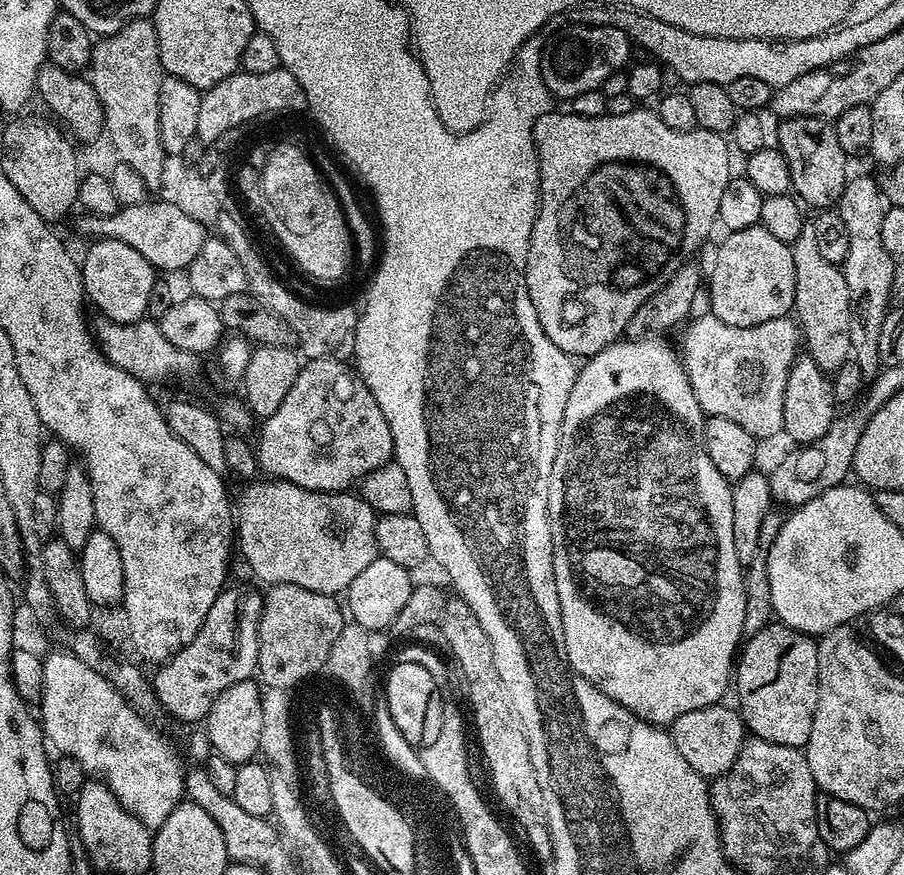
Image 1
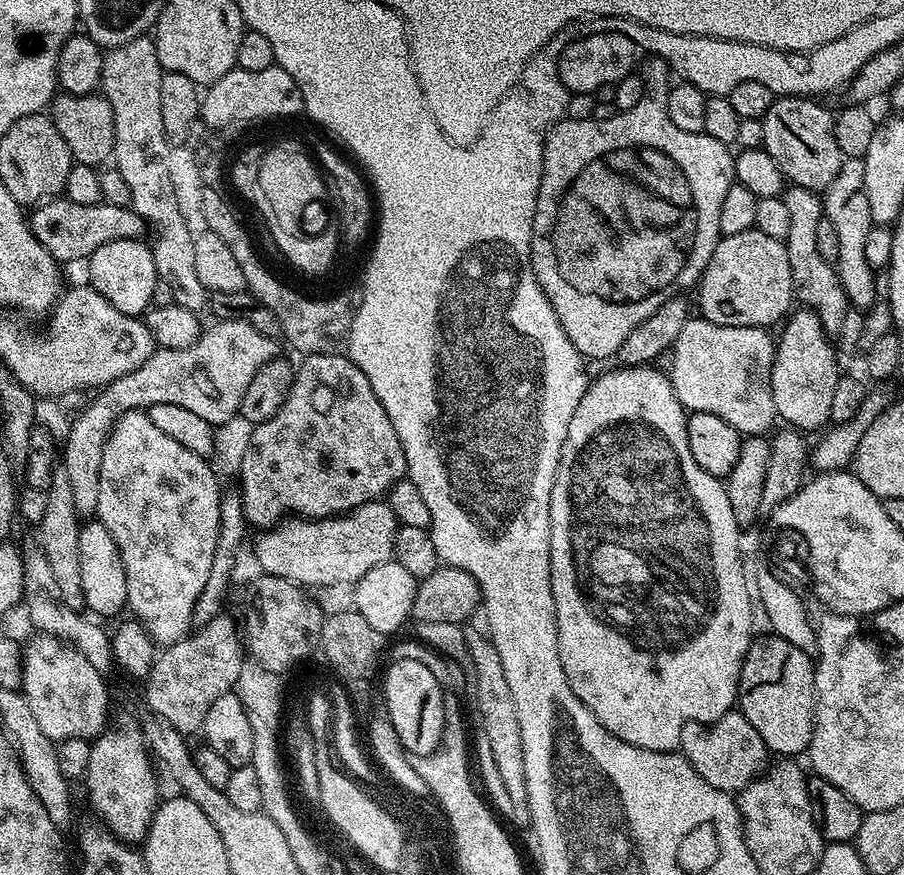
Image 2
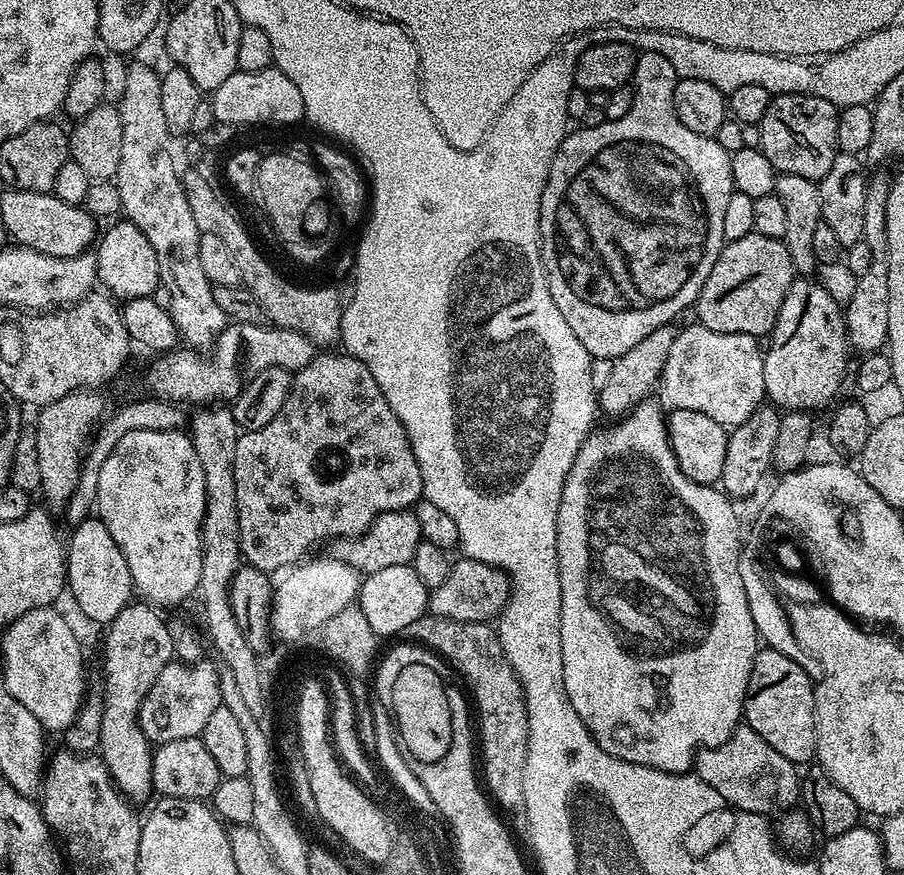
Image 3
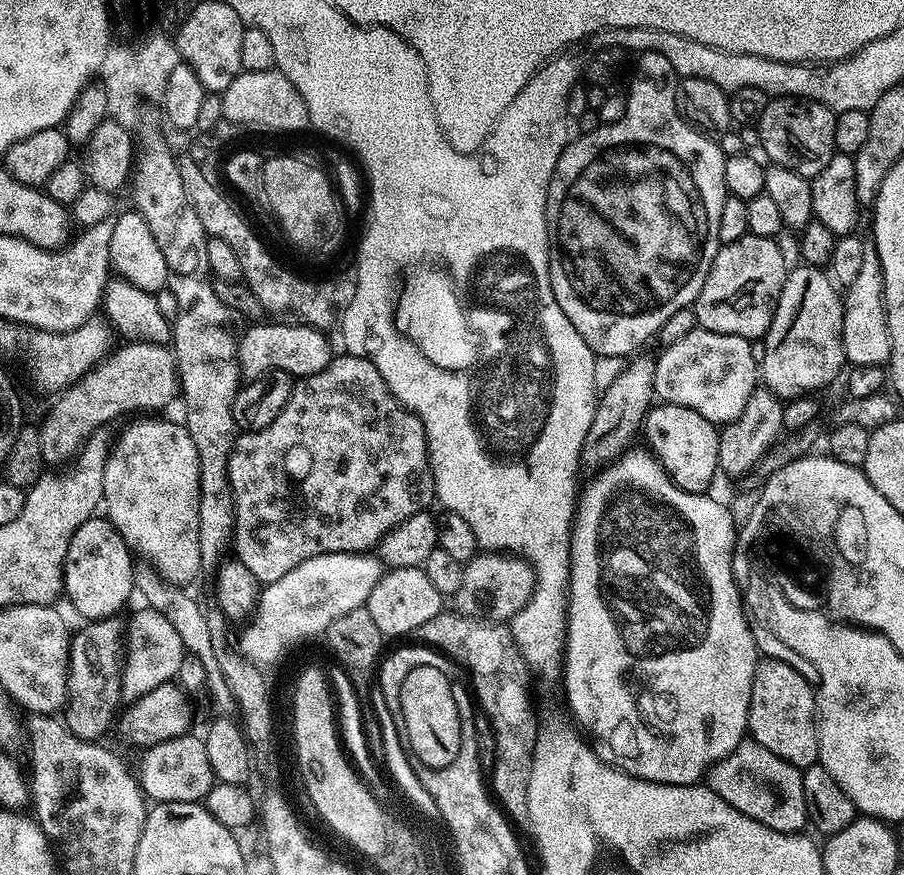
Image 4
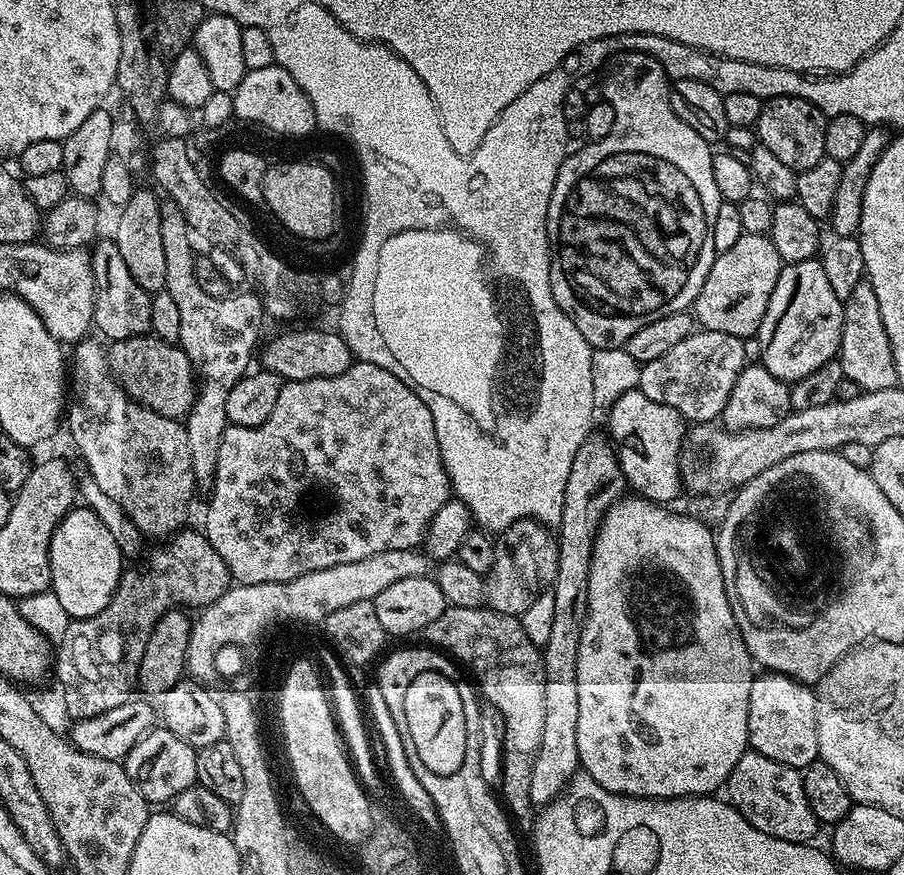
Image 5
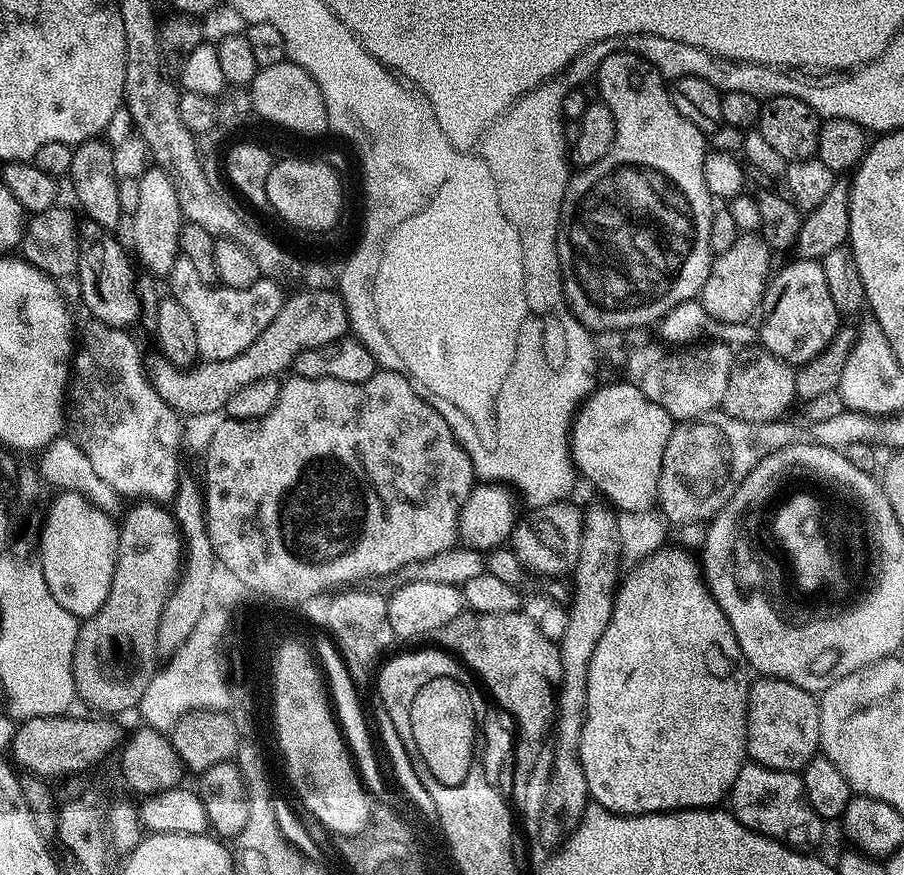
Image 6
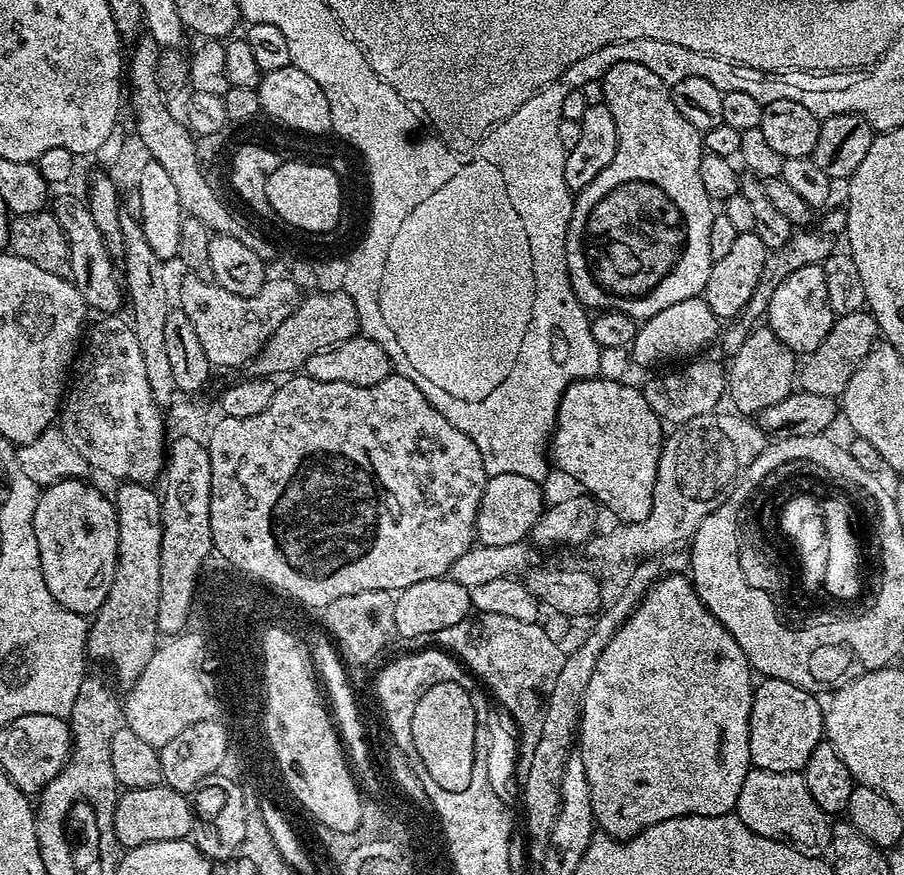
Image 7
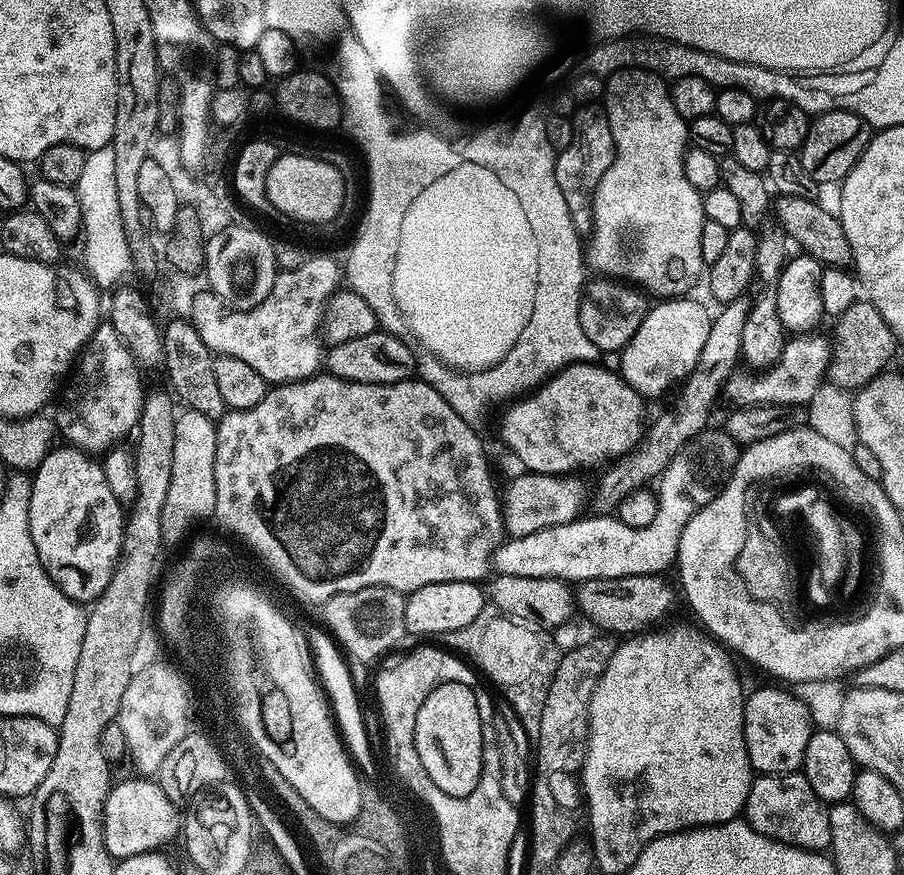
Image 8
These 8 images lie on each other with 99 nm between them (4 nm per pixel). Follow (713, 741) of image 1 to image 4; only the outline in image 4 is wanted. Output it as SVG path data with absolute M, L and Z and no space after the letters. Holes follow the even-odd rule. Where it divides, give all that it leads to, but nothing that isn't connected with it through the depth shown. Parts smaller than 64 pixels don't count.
M745 738L729 756L708 769L706 784L718 798L730 802L734 810L746 814L751 820L762 822L770 830L800 834L808 824L806 794L802 794L803 777L801 769L778 758L778 754L770 754L770 750L758 741Z

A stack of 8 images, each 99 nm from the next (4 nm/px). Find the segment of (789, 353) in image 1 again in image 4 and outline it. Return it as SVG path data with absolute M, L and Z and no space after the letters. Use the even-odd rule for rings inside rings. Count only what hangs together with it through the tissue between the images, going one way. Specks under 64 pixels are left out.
M699 326L693 329L655 357L655 395L665 404L698 410L702 418L723 426L742 414L750 394L758 387L758 361L751 354L752 341Z

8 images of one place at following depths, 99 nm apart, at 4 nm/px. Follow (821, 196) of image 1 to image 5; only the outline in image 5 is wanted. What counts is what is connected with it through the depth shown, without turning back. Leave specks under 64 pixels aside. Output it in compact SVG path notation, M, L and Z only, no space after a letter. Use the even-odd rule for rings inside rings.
M783 96L764 101L755 129L759 143L764 144L766 150L771 150L795 172L805 172L810 170L810 166L818 166L825 156L827 125L828 117L818 110L818 106L814 106L814 102L797 96Z

